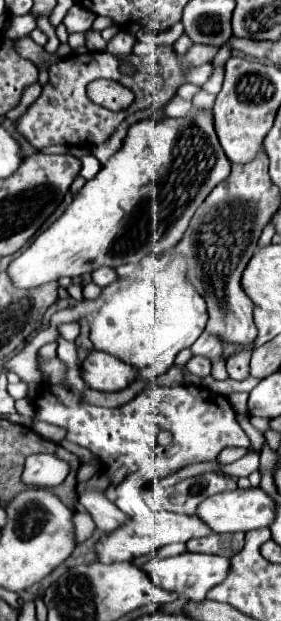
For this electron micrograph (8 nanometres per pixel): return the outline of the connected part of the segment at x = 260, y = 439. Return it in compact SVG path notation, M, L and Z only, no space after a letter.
M237 414L237 420L242 429L247 433L251 441L251 449L261 451L265 443L265 437L250 422L250 419L244 415Z

